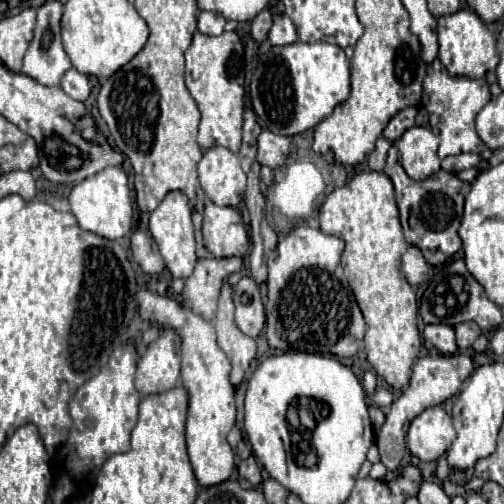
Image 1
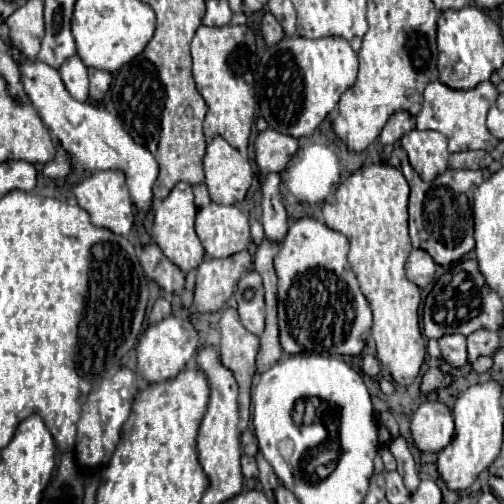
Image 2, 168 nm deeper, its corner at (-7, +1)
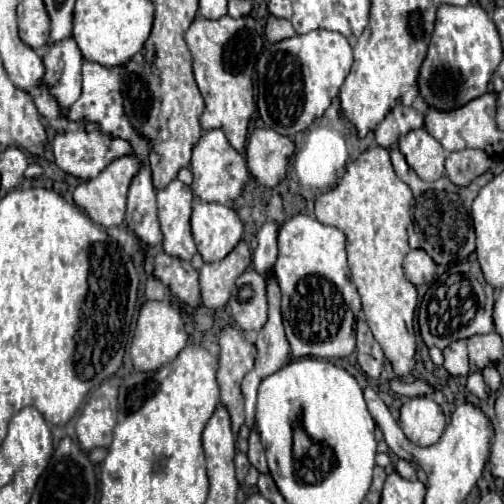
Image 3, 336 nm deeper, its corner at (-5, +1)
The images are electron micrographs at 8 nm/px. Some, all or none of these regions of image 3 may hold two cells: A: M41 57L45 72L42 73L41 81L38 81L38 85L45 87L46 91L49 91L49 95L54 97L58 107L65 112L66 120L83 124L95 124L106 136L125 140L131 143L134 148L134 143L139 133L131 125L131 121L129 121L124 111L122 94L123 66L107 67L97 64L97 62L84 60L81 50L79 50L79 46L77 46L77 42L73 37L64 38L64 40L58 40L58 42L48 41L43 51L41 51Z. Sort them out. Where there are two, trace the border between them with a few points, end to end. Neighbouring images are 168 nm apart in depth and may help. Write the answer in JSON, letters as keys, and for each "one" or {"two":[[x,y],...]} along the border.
{"A":{"two":[[84,60],[81,64],[81,91],[78,98],[65,112]]}}

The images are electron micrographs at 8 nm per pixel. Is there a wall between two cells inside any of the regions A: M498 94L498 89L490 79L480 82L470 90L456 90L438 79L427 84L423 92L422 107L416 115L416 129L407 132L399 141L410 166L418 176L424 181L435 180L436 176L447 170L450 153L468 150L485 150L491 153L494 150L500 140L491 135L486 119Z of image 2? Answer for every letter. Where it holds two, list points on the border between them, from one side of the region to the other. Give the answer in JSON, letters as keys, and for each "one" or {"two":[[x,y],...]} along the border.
{"A":{"two":[[416,129],[435,129],[438,131],[446,139],[449,153]]}}

